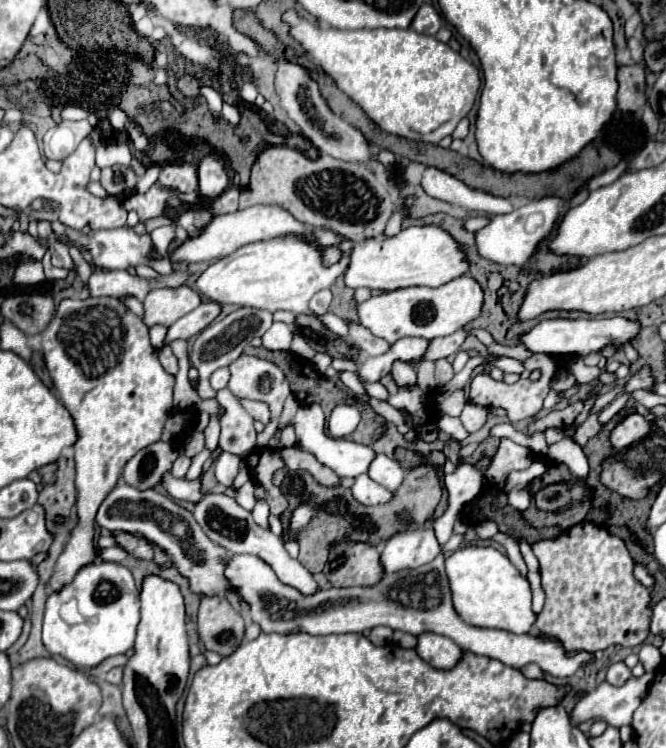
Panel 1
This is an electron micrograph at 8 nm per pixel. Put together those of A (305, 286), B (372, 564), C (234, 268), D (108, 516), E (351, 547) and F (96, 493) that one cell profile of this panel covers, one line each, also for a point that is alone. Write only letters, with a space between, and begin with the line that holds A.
A C
B E
D
F

